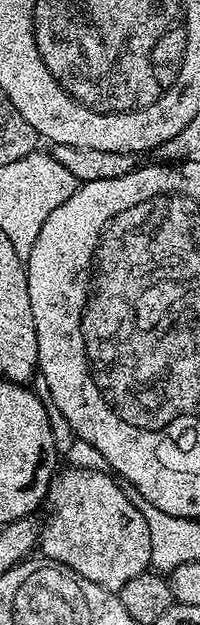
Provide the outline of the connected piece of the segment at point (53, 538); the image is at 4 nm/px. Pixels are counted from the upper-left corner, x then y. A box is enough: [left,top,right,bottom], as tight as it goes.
[38,466,150,593]

